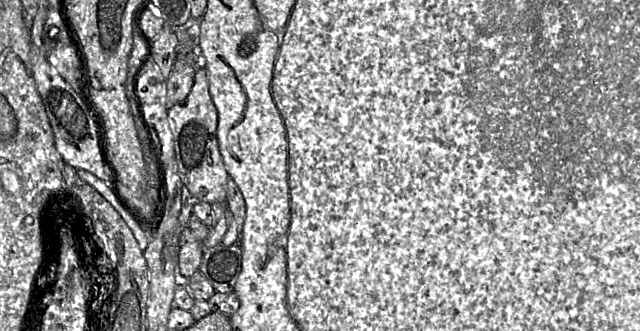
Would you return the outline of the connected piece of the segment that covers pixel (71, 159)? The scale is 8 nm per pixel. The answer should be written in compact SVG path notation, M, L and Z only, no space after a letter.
M32 41L30 62L36 88L44 104L53 131L55 147L63 158L64 163L75 169L91 172L113 188L115 185L115 168L110 166L105 159L101 128L98 123L98 117L92 110L92 105L65 82L48 63L45 54Z

